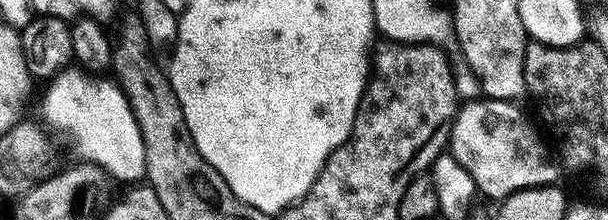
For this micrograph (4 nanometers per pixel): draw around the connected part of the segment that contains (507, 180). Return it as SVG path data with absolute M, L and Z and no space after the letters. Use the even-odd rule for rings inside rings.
M489 98L467 101L457 111L448 137L451 156L473 177L477 191L495 200L503 200L522 189L550 186L561 181L561 163L554 154L552 159L543 136L517 106L513 101Z

